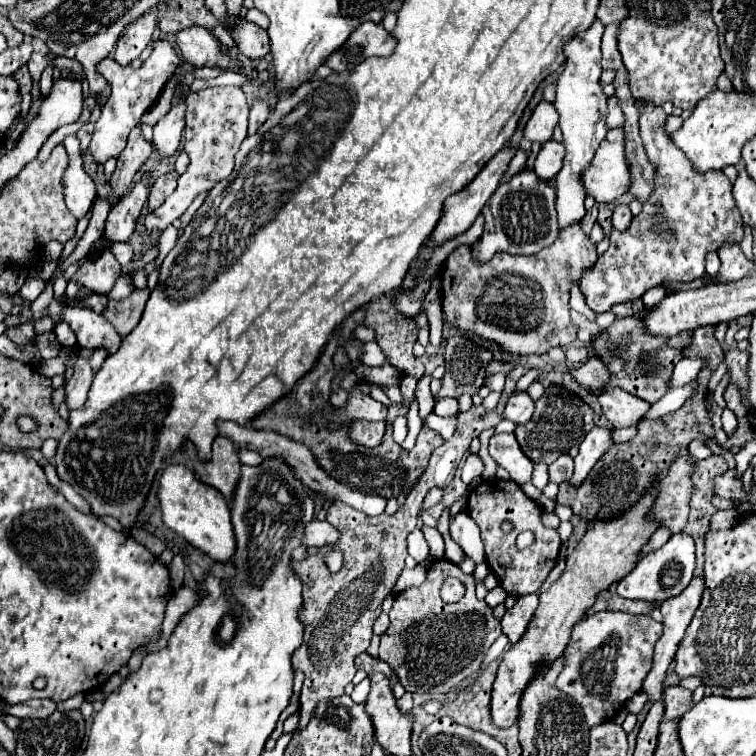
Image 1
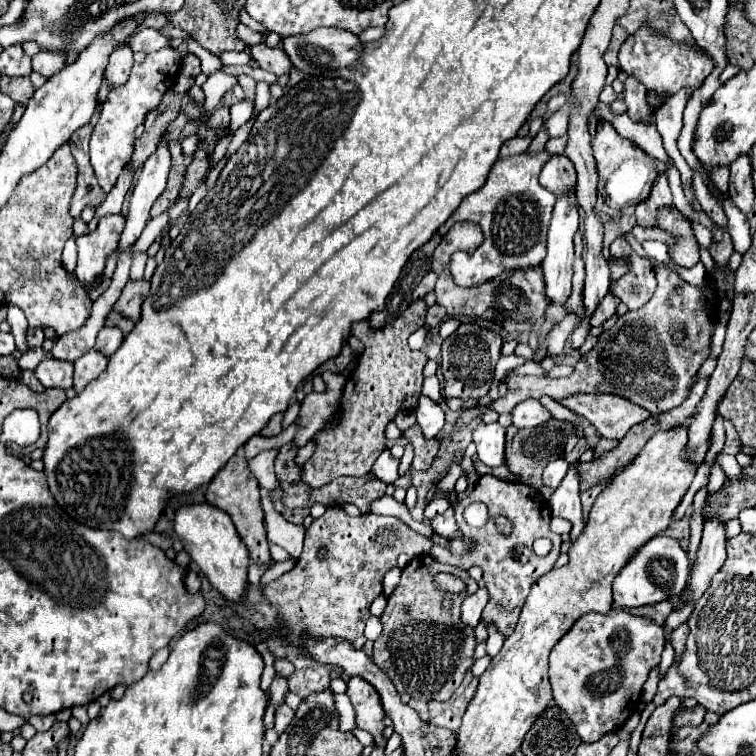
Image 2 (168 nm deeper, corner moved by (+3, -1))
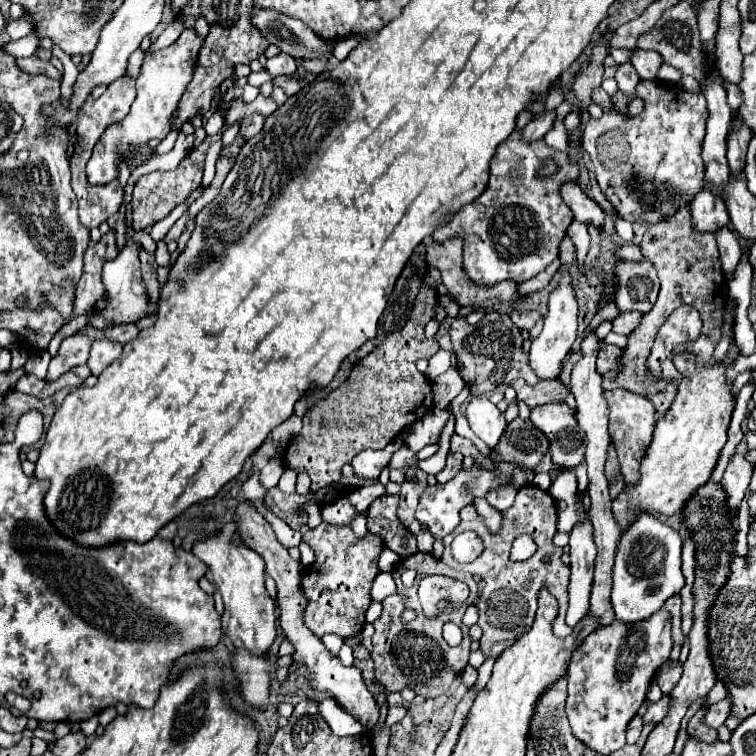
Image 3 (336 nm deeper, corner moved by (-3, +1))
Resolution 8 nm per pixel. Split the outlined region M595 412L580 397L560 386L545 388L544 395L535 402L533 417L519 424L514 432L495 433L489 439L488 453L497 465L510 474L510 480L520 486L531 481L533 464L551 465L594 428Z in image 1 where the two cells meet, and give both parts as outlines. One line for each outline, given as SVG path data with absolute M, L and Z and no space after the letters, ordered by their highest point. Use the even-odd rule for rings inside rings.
M560 386L545 388L544 395L535 402L533 417L527 423L519 424L514 431L516 440L524 455L533 464L551 465L573 445L579 445L583 437L594 428L595 412L580 397Z
M514 432L495 433L489 439L488 453L497 465L510 474L510 480L520 486L531 481L533 463L519 447Z

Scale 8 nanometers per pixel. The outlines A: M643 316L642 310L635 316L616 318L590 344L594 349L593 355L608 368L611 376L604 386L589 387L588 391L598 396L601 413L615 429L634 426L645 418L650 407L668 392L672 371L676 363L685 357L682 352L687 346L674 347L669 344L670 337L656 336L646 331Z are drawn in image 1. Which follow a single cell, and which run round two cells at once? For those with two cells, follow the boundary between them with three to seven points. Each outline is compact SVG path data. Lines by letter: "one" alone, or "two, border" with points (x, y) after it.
A: two, border (598, 396), (609, 388), (618, 387), (638, 396), (651, 405)

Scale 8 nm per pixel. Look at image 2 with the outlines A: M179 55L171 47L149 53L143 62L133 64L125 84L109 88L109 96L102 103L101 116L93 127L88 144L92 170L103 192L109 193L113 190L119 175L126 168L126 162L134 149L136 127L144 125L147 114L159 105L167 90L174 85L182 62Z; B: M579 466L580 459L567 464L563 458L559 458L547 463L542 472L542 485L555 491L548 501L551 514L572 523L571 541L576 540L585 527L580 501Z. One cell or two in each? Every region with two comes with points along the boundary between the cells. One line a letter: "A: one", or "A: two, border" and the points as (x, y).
A: one
B: two, border (569, 464), (566, 473), (554, 489)

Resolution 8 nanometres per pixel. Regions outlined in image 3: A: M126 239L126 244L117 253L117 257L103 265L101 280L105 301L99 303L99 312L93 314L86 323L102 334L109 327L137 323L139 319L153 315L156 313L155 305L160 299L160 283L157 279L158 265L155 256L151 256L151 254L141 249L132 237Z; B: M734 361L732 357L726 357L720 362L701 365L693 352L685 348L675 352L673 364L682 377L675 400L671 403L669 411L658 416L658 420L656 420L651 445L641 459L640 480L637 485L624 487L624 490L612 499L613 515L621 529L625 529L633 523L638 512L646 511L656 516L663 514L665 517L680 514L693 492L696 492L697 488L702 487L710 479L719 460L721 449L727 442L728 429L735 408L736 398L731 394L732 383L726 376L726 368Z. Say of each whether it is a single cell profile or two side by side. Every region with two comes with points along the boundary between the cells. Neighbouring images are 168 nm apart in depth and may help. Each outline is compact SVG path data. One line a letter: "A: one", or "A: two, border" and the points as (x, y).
A: two, border (140, 248), (137, 257), (141, 279), (147, 289), (148, 297), (155, 304)
B: one

